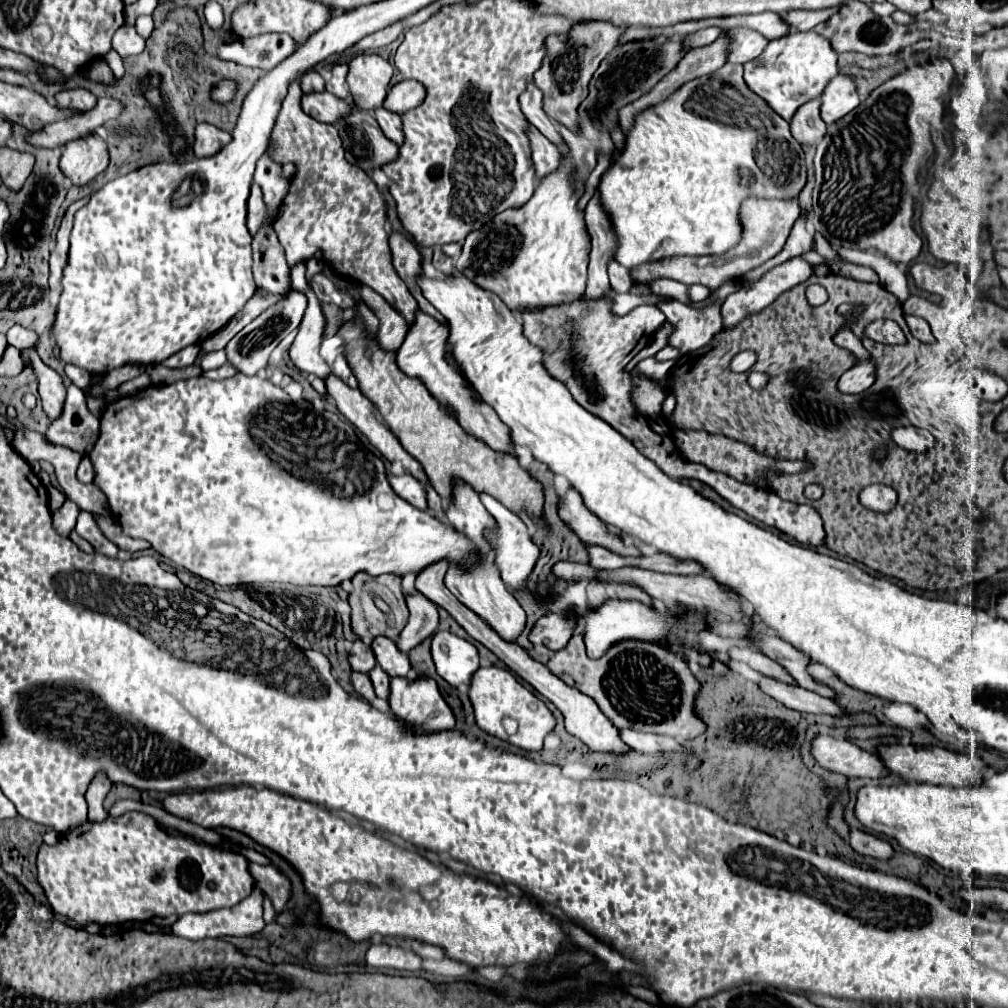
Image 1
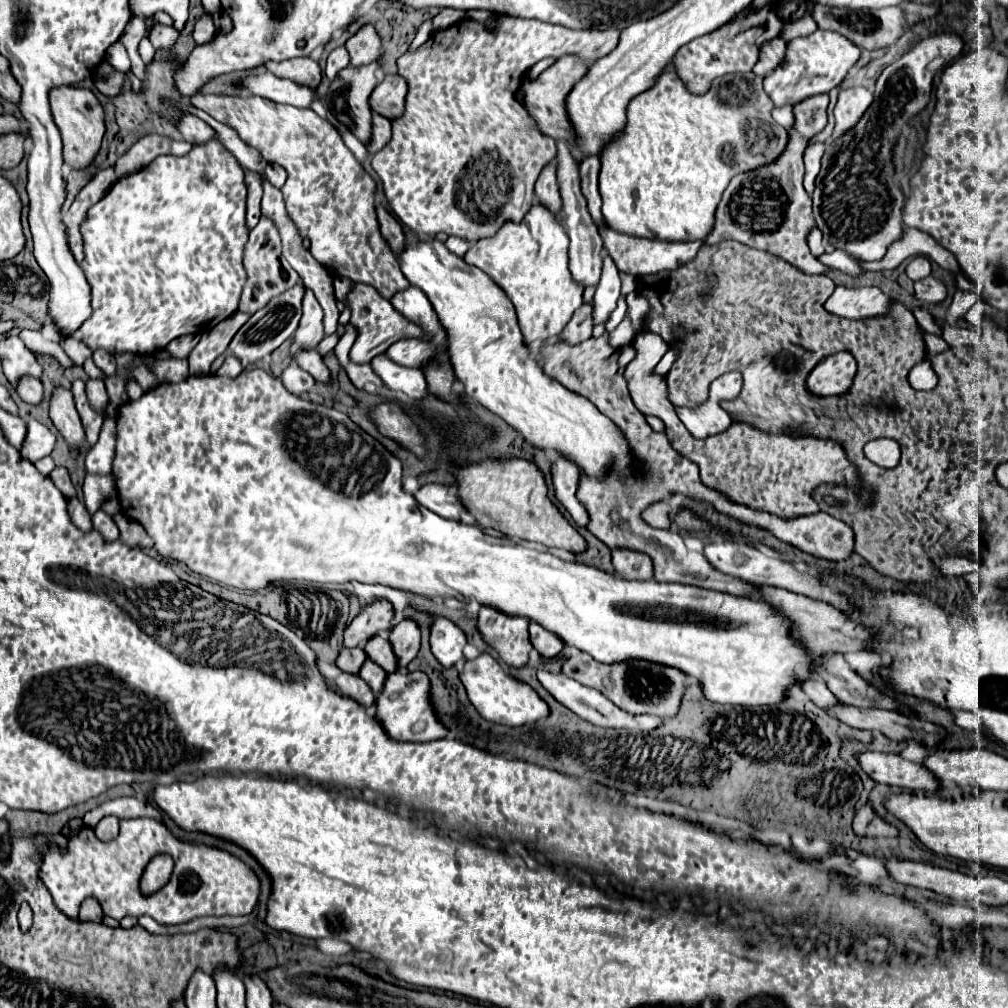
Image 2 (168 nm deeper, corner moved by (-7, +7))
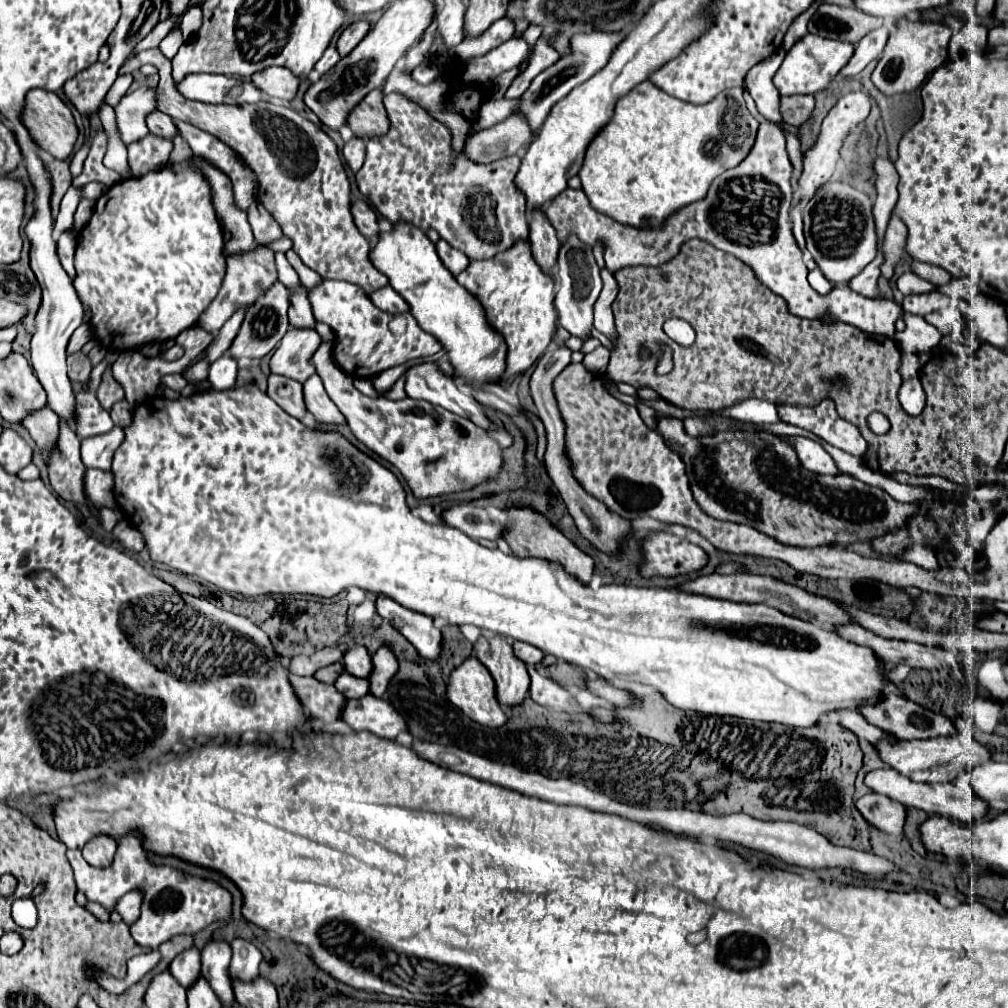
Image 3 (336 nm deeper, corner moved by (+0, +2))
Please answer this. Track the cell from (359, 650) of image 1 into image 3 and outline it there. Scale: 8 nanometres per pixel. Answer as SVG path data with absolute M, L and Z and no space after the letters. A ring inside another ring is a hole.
M332 663L332 665L328 665L328 667L318 669L318 671L314 673L314 677L316 677L318 681L322 681L322 683L334 683L336 677L338 677L342 671L344 671L344 665L342 665L342 663Z

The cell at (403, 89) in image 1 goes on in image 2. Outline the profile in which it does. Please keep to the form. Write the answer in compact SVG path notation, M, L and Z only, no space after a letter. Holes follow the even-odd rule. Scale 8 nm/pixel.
M399 74L385 76L385 80L371 94L371 108L381 116L389 116L391 120L395 120L405 112L407 92L407 80L403 80Z

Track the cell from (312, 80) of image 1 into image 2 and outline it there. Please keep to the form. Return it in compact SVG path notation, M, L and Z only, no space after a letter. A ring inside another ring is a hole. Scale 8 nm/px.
M297 58L297 60L283 60L283 62L267 62L265 64L275 76L289 78L297 84L317 88L321 82L321 68L311 58Z

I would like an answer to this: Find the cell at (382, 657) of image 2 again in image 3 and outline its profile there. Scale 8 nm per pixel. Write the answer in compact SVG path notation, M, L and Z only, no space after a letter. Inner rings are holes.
M352 645L346 653L344 653L344 671L354 675L354 677L368 677L372 669L372 661L370 655L366 651L366 647L362 645Z

